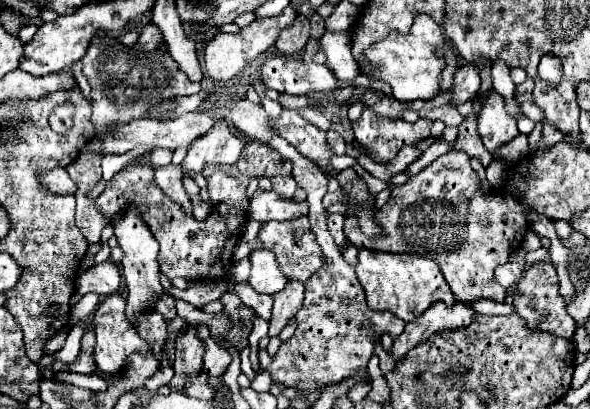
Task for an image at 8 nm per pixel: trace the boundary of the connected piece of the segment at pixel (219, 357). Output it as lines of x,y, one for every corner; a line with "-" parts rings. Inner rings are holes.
205,324
197,326
197,336
205,344
205,354
203,354
203,360
205,360
203,370
205,370
205,374
209,378
211,376
221,376
227,370
227,350
213,342
213,338
209,334
209,328

